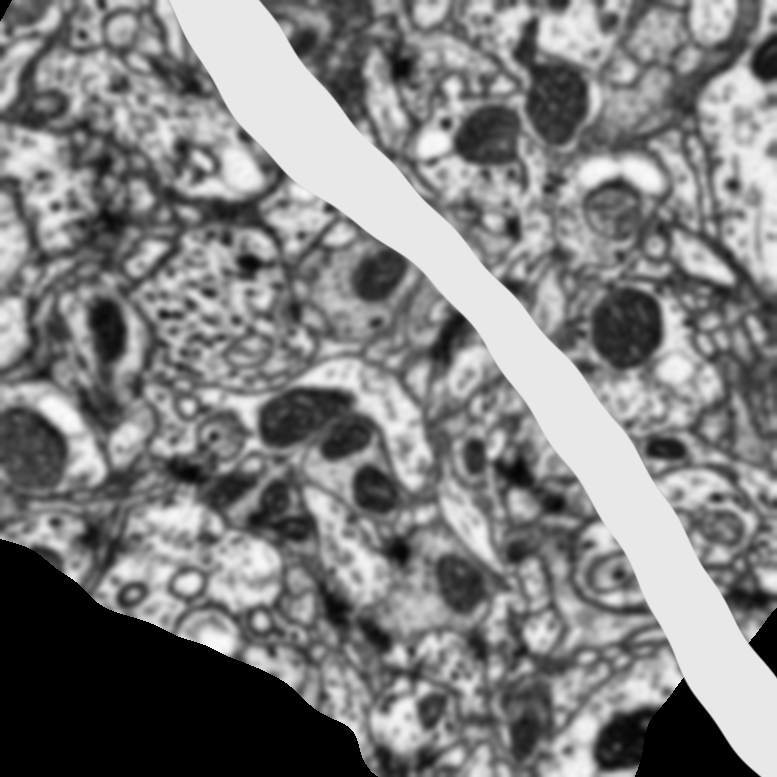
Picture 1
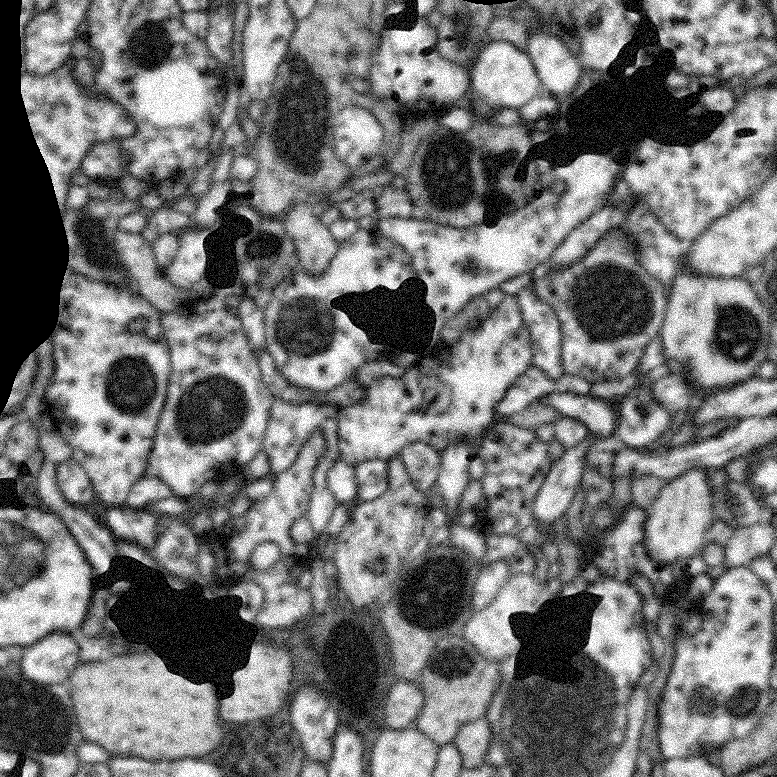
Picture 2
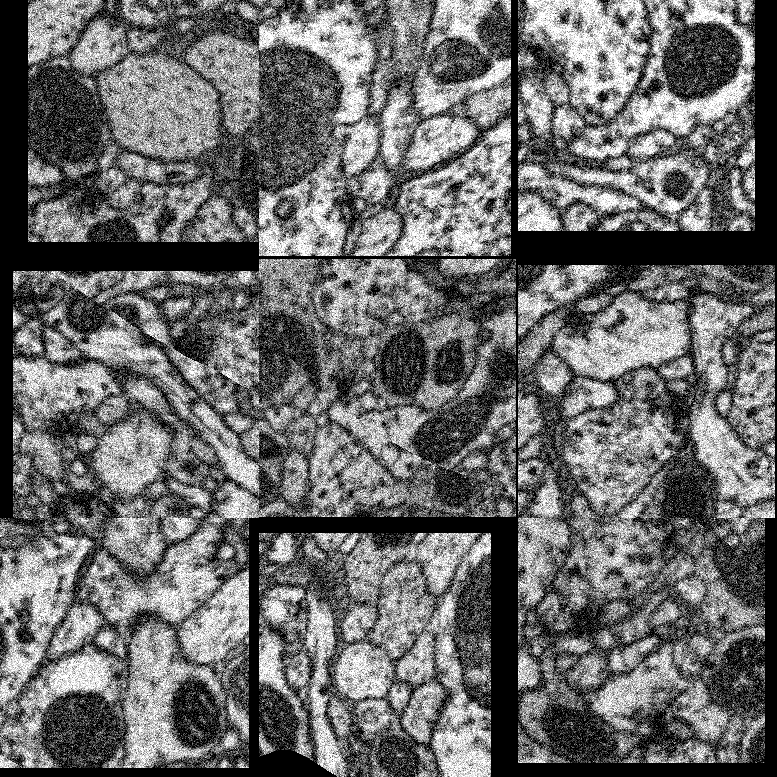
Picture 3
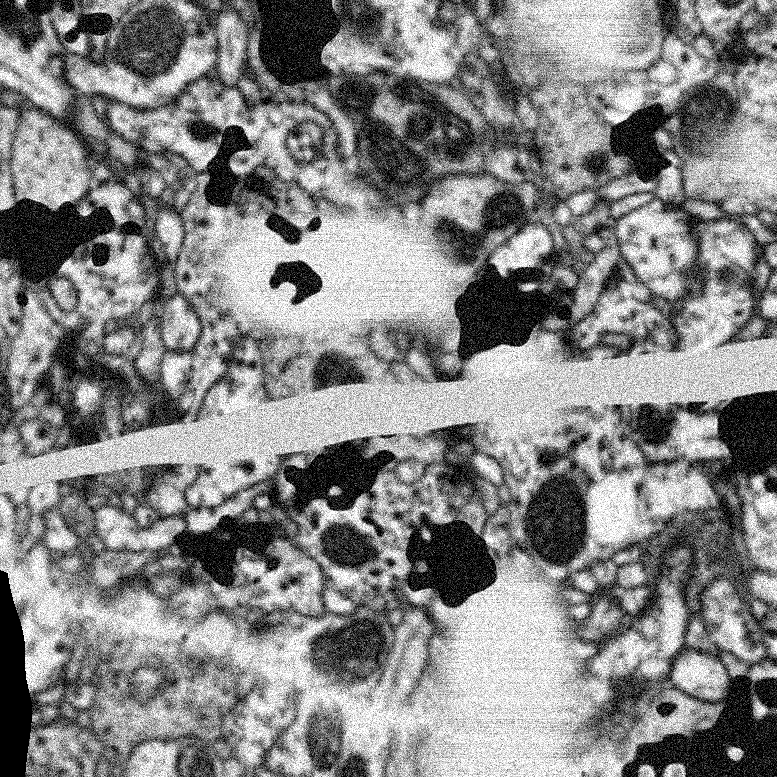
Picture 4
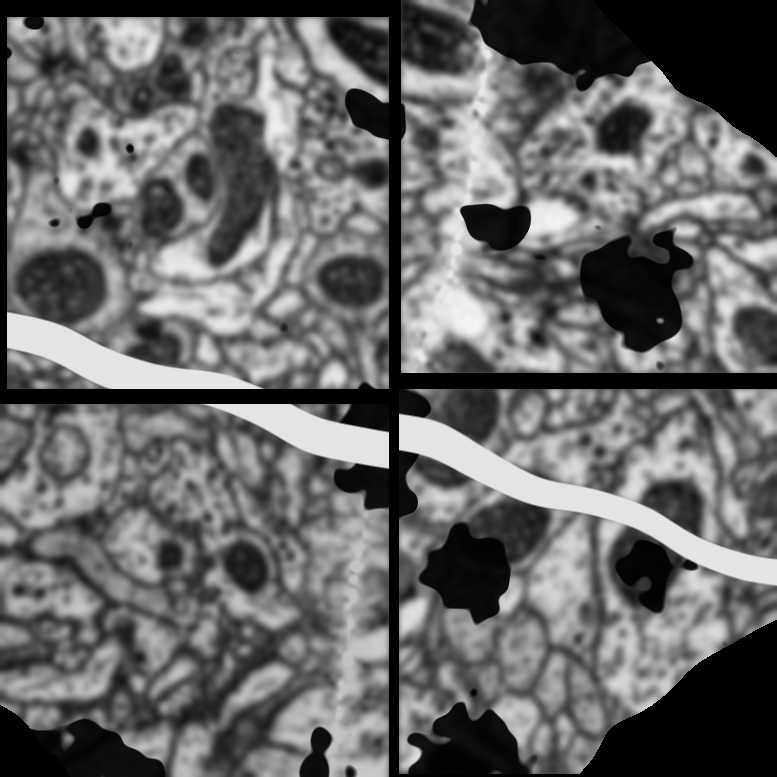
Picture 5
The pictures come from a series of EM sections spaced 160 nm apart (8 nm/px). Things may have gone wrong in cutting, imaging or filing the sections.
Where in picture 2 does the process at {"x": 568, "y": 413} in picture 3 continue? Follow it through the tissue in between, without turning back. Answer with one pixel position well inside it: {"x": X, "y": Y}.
{"x": 370, "y": 479}

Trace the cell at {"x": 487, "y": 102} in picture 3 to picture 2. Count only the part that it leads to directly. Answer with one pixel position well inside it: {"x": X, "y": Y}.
{"x": 736, "y": 757}

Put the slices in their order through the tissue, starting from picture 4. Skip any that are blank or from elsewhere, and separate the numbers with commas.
4, 1, 5, 3, 2

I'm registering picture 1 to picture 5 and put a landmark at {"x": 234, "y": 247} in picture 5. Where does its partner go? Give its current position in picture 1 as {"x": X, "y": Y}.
{"x": 394, "y": 401}

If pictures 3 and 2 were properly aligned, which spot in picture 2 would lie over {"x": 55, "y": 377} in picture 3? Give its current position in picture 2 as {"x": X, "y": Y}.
{"x": 605, "y": 470}

